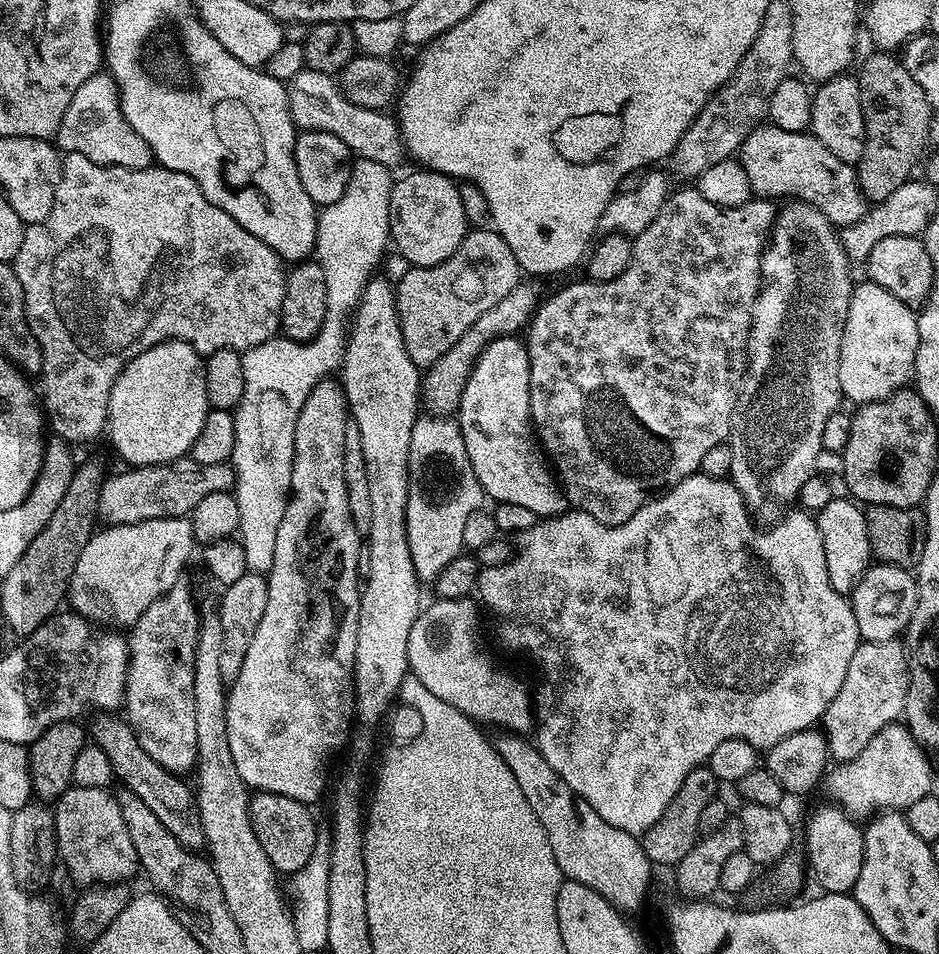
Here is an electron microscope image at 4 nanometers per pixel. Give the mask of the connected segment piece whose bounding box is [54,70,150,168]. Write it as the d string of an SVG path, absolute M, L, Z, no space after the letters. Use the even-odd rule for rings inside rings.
M104 70L86 78L86 82L78 86L78 94L74 94L74 102L70 102L69 108L66 109L62 126L58 126L54 140L61 153L86 154L90 162L107 164L110 168L146 168L150 164L146 142L136 136L126 122L120 109L120 91Z

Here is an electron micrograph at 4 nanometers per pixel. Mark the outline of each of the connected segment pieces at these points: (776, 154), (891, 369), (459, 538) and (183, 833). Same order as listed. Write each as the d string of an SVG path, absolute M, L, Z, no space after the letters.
M765 122L740 143L738 159L757 197L805 200L822 210L828 221L841 229L858 222L870 207L860 189L855 167L842 162L842 158L834 158L834 154L807 131L791 132Z
M865 279L863 283L857 283L852 289L838 358L838 386L841 397L845 401L853 400L853 405L856 406L885 400L890 394L909 387L918 354L918 322L913 305L902 303L894 298L894 294L890 294L890 290L882 290L882 286L878 286L873 280Z
M419 415L410 434L406 526L411 560L420 579L433 581L448 563L461 555L468 516L479 511L485 502L459 423L448 416Z
M100 714L95 717L92 728L90 724L90 736L94 744L101 748L110 760L113 777L124 783L123 787L127 791L133 792L150 808L154 814L158 814L158 822L182 842L191 852L200 852L206 845L206 834L202 830L202 814L196 805L196 794L191 783L187 779L181 778L175 772L167 772L138 742L134 730L128 725L127 719L117 717L112 714Z

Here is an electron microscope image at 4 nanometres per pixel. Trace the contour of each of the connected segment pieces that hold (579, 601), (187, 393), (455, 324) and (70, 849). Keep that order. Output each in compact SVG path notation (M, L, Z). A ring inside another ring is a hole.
M688 476L667 492L641 506L626 522L603 524L590 514L565 510L559 516L541 519L530 530L519 533L518 551L507 564L485 568L479 573L474 589L479 603L492 611L504 627L508 640L520 652L536 660L544 668L548 684L534 696L534 743L536 749L554 766L554 770L594 810L598 818L606 818L610 826L626 830L626 834L643 837L662 810L678 794L678 786L686 782L690 770L703 765L714 749L726 738L742 738L758 750L767 750L801 728L819 725L824 711L834 702L834 694L846 682L846 669L854 650L862 642L858 622L849 597L830 586L826 574L826 554L822 550L822 534L818 534L815 515L792 510L771 526L758 526L753 513L731 479L716 480L712 476Z
M178 339L167 340L150 346L150 350L142 350L142 354L138 354L138 358L131 360L118 374L110 390L106 440L125 460L125 465L145 468L155 464L170 464L173 460L185 459L191 453L194 438L198 438L209 410L204 360L194 350L194 346Z
M488 226L472 228L446 262L425 268L409 267L407 271L394 284L396 313L406 342L406 354L410 354L421 370L438 362L438 358L442 358L442 354L446 354L446 350L450 350L450 346L454 346L454 342L490 310L490 306L502 302L502 298L506 298L522 280L514 250L510 250L508 241Z
M67 788L60 799L55 801L56 813L56 851L61 865L68 867L68 872L80 883L80 886L97 884L124 884L128 882L140 868L140 859L134 850L134 842L130 838L130 830L126 830L126 818L122 818L122 810L115 795L108 796L105 788Z

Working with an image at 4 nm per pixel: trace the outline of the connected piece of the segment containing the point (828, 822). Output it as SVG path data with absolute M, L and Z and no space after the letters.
M824 802L808 816L804 824L804 852L806 868L816 879L824 894L848 894L858 882L864 857L864 830L843 808L832 802Z

